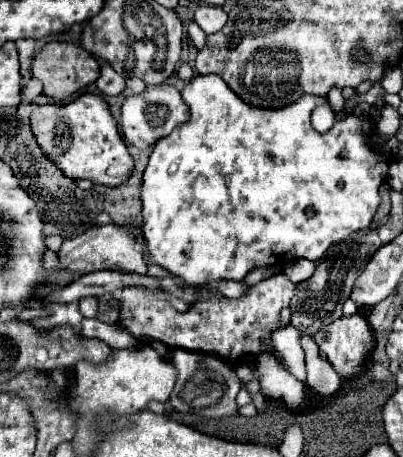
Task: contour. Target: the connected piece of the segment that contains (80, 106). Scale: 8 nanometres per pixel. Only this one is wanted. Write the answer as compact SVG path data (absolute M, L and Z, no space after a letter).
M84 93L64 105L40 105L32 113L30 123L46 157L54 161L68 177L88 179L94 185L118 187L132 175L134 159L128 153L108 103L100 95Z

